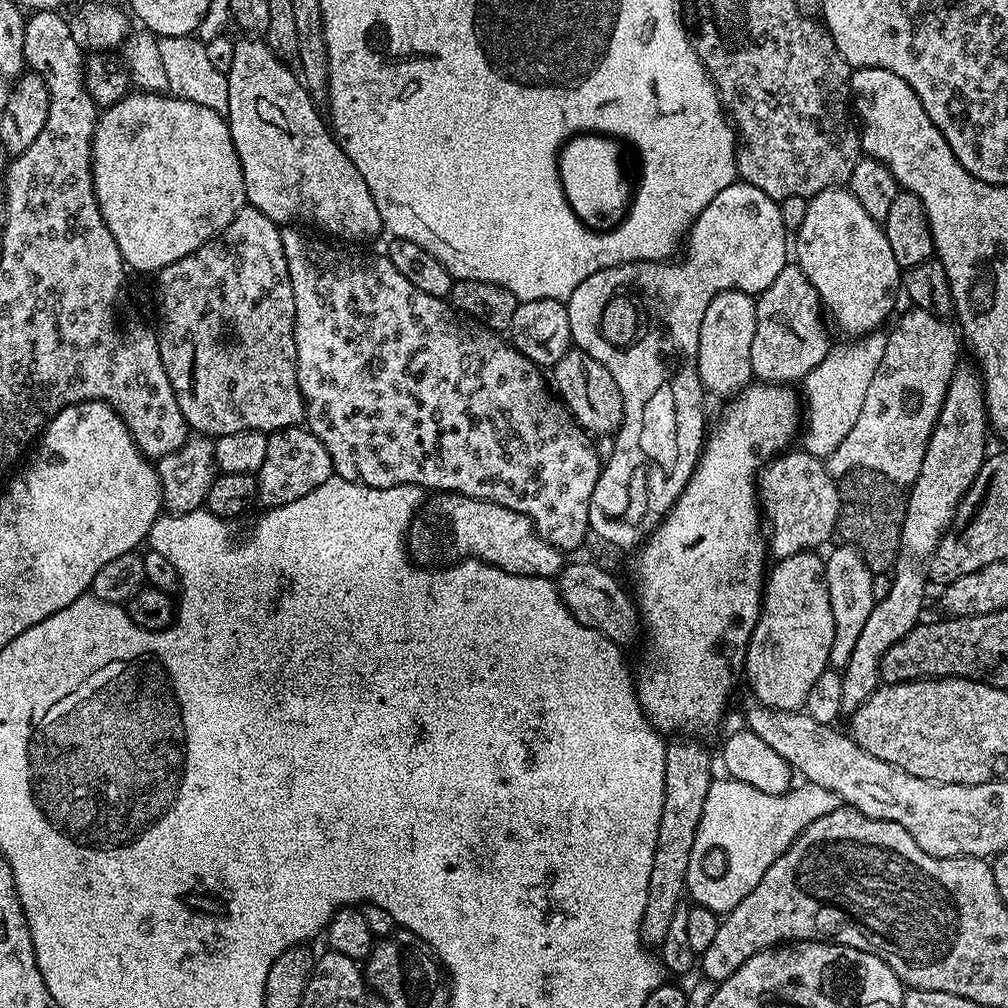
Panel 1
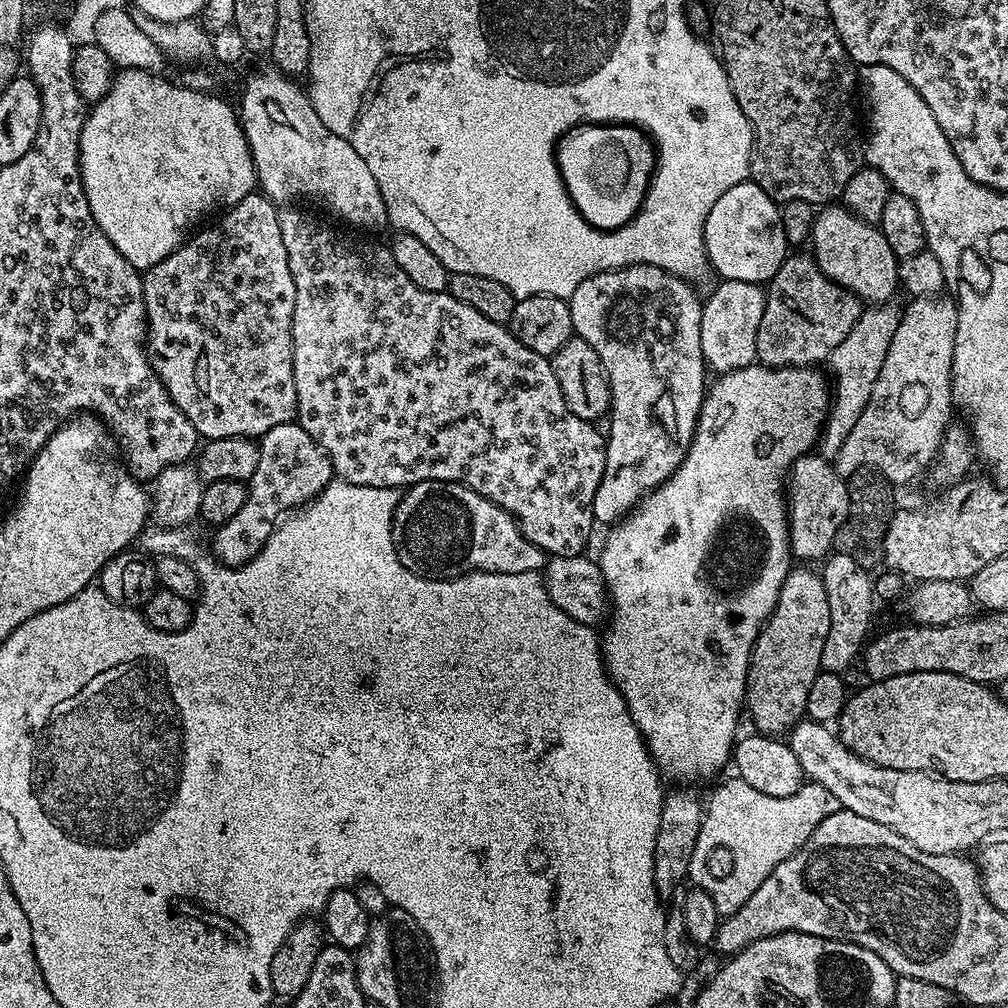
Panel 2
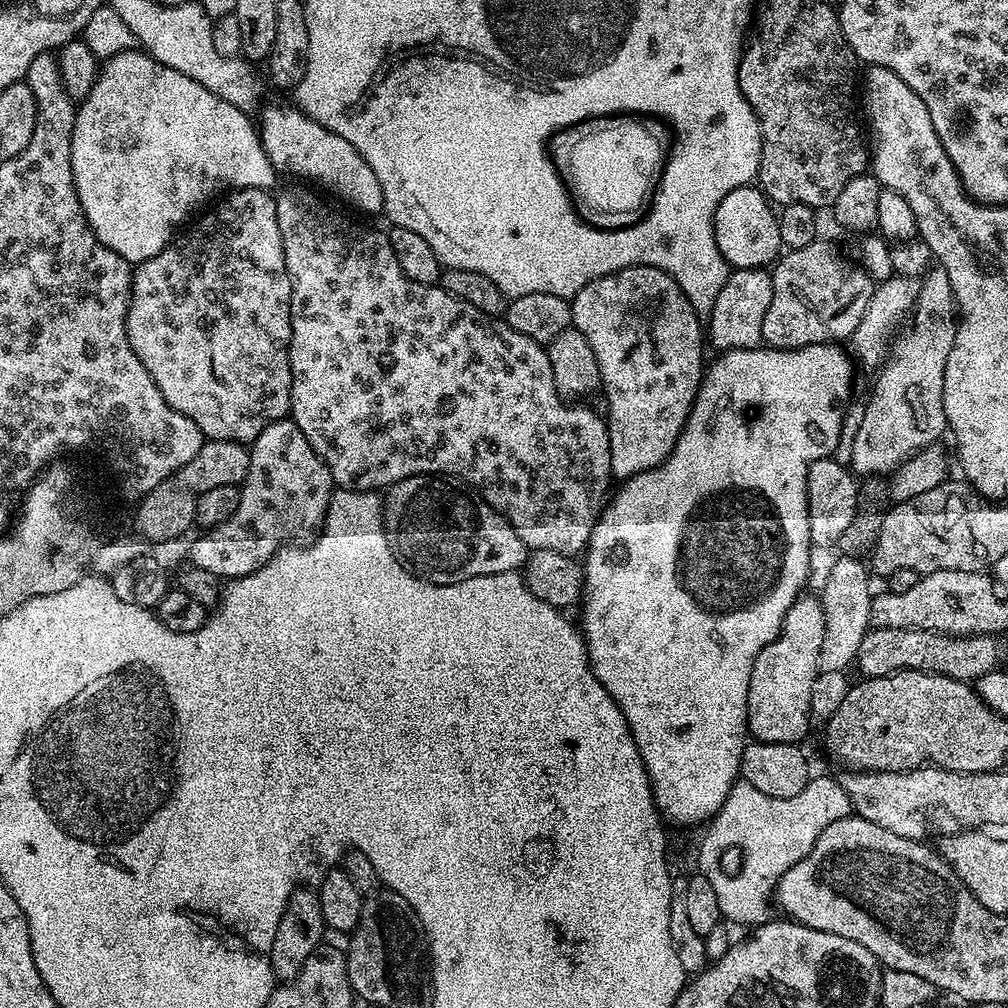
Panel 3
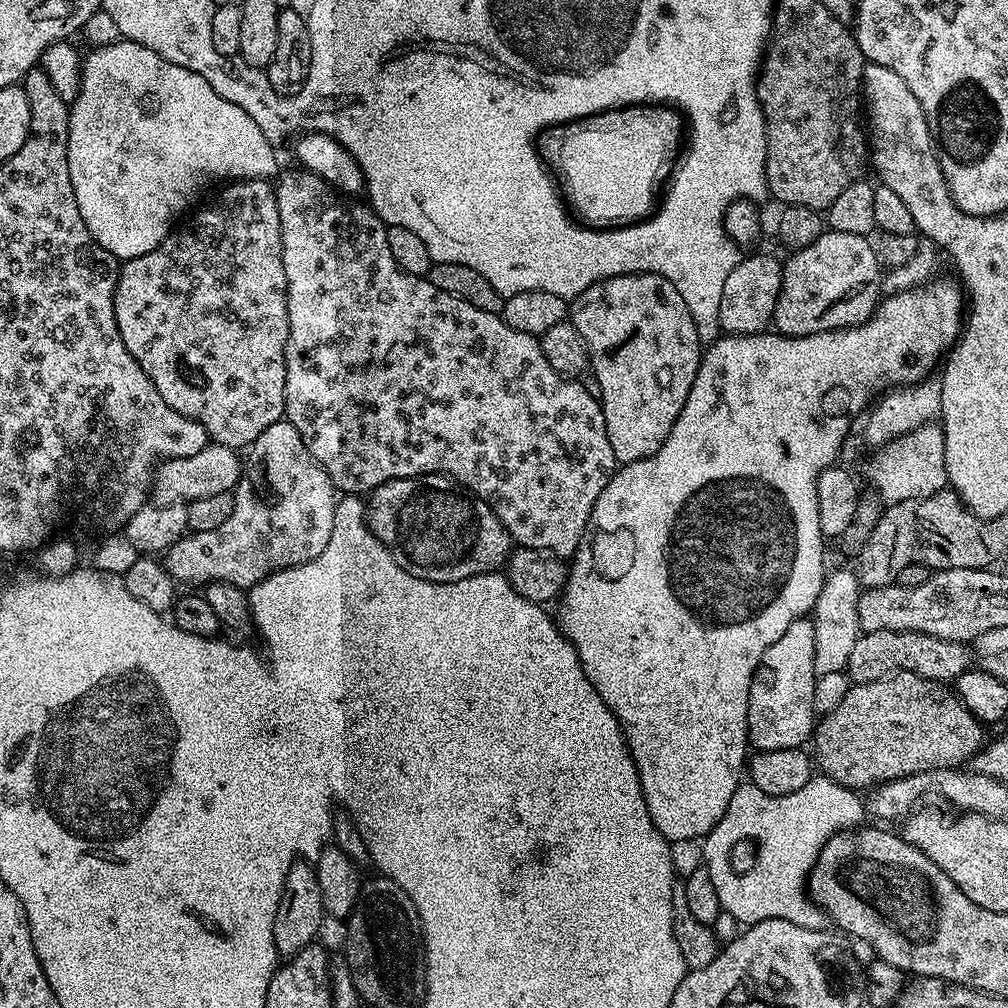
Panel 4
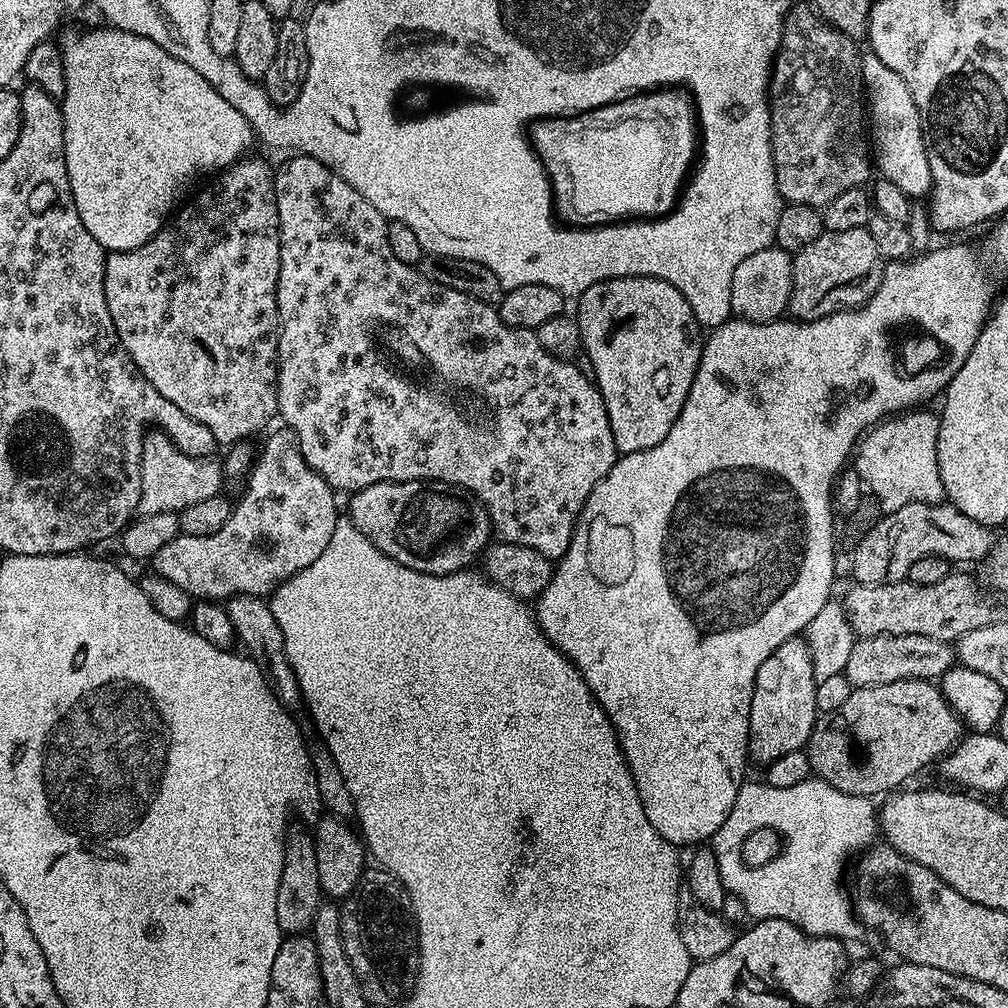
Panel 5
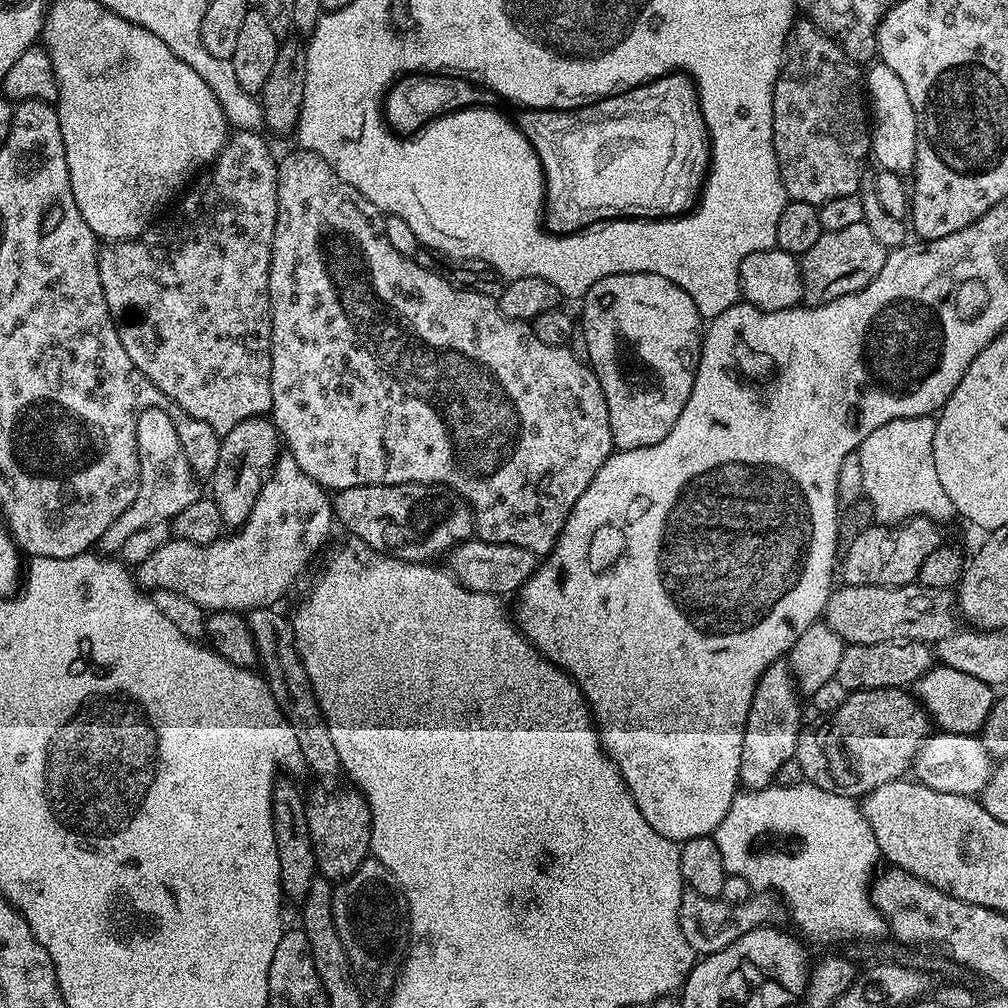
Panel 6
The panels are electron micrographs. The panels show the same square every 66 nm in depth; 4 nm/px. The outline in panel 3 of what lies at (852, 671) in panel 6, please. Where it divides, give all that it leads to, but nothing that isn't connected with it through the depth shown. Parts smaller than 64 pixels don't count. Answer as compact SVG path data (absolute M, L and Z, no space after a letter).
M872 628L862 638L862 646L858 646L858 654L856 655L855 667L860 668L859 675L864 678L878 678L879 676L889 676L892 672L901 672L909 668L910 670L918 670L919 672L933 672L936 676L949 676L955 680L962 680L965 682L975 682L980 679L982 674L993 671L997 667L996 664L1000 660L1000 648L996 645L997 637L990 636L943 636L940 632L923 632L917 628Z

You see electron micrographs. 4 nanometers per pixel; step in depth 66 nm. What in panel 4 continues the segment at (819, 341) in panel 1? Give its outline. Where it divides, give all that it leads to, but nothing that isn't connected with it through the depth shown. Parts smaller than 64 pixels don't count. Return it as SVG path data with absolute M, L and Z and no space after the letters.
M826 230L816 241L810 242L810 246L797 248L789 256L792 257L788 261L785 259L782 264L782 290L772 315L772 324L781 336L809 336L835 328L855 328L868 321L876 311L882 296L882 265L869 237Z

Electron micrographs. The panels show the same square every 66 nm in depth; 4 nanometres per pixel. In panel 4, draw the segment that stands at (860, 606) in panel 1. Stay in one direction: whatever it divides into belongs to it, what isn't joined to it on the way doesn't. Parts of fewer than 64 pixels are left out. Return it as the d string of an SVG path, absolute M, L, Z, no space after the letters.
M840 568L837 572L829 571L825 575L824 585L810 613L812 625L814 626L814 670L817 676L834 674L847 669L850 662L850 653L854 651L854 642L862 634L858 620L858 598L861 591L860 577L855 571L847 572L846 569Z

